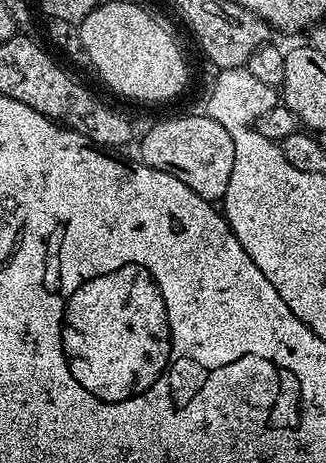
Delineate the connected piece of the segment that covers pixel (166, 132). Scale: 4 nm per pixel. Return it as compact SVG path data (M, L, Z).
M205 115L158 121L142 137L141 164L180 179L180 183L192 187L196 195L211 203L225 198L228 179L232 179L232 159L236 159L232 135L228 135L220 123Z

